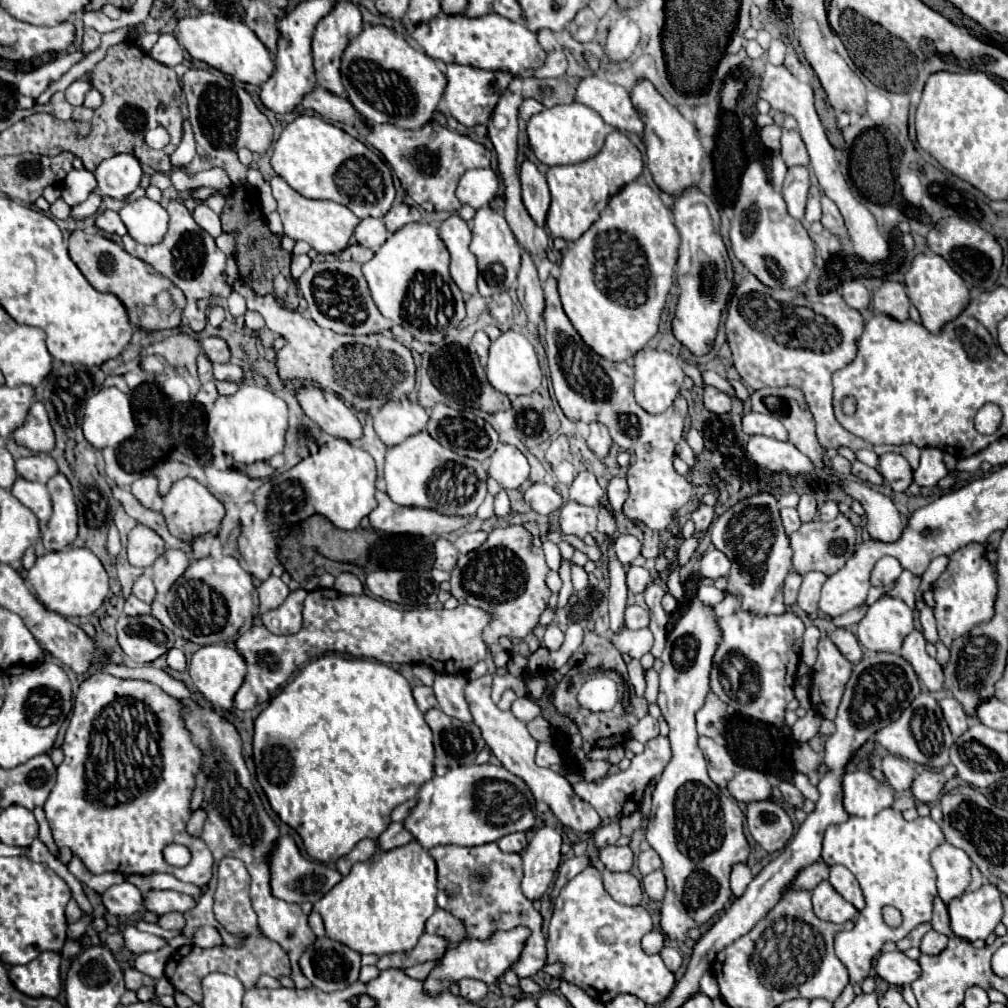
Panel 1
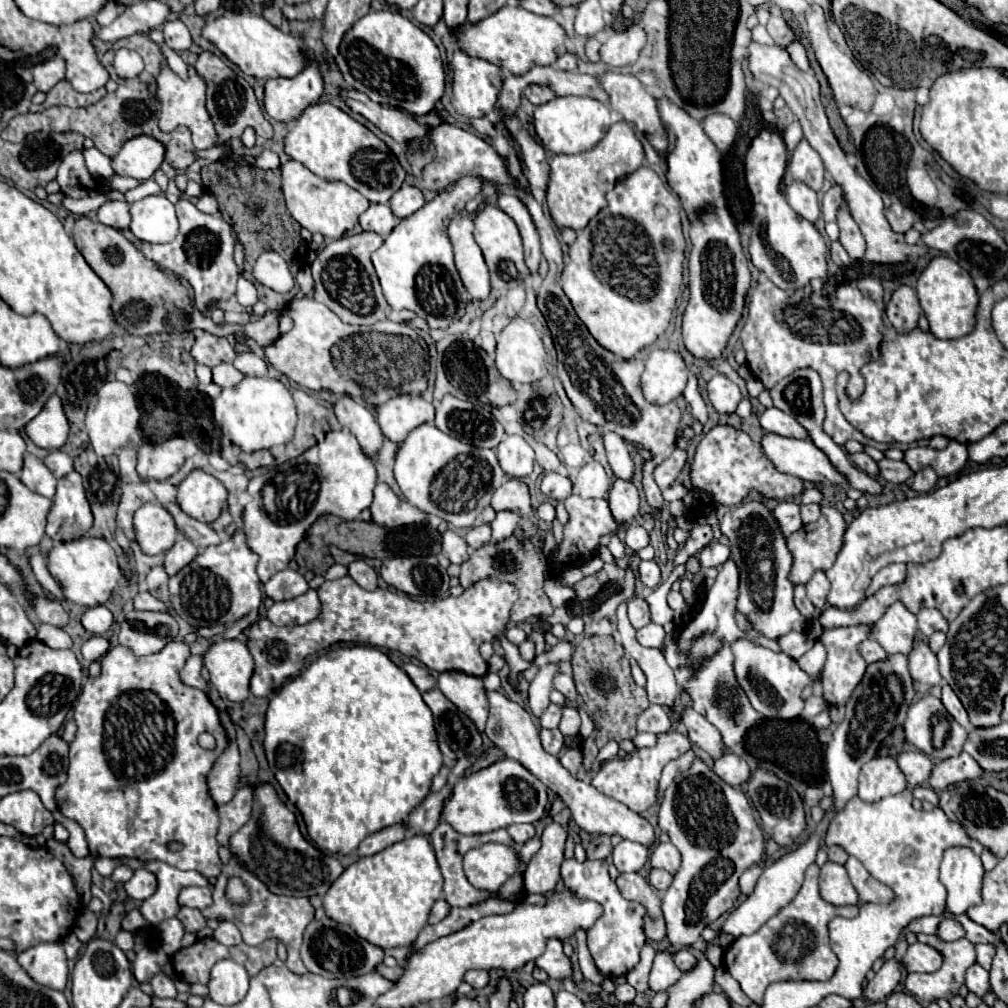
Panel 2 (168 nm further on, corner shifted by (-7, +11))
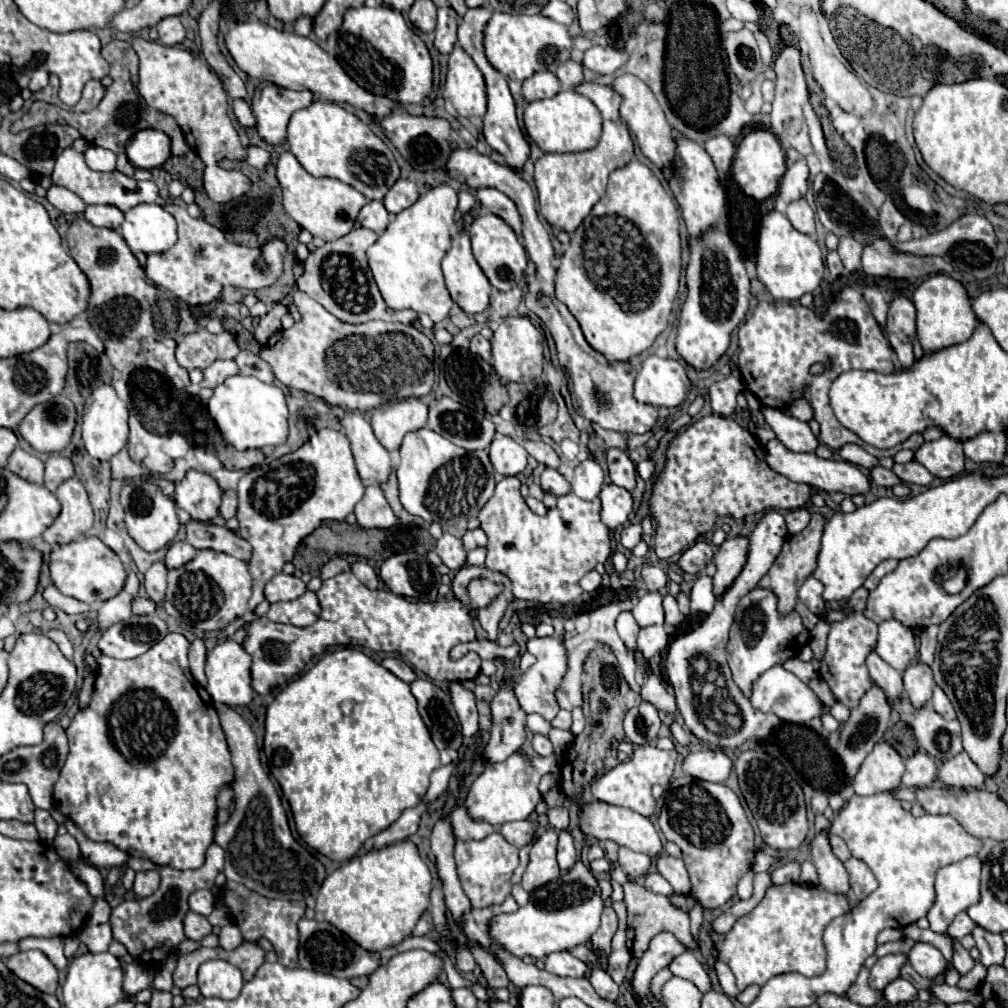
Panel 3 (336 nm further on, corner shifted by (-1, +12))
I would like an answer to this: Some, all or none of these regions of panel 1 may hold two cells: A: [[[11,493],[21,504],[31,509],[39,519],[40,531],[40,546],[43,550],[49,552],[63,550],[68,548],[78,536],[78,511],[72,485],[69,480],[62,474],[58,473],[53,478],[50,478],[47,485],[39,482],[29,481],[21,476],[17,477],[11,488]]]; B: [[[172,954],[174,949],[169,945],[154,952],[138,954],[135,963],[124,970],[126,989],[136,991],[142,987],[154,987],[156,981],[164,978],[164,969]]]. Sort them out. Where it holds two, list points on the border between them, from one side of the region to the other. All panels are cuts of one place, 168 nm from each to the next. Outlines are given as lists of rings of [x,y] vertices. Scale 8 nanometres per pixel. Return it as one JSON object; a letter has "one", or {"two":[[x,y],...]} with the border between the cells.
{"A":{"two":[[47,485],[46,490],[50,497],[52,511],[45,525],[41,528]]},"B":{"two":[[131,966],[152,977],[155,981]]}}

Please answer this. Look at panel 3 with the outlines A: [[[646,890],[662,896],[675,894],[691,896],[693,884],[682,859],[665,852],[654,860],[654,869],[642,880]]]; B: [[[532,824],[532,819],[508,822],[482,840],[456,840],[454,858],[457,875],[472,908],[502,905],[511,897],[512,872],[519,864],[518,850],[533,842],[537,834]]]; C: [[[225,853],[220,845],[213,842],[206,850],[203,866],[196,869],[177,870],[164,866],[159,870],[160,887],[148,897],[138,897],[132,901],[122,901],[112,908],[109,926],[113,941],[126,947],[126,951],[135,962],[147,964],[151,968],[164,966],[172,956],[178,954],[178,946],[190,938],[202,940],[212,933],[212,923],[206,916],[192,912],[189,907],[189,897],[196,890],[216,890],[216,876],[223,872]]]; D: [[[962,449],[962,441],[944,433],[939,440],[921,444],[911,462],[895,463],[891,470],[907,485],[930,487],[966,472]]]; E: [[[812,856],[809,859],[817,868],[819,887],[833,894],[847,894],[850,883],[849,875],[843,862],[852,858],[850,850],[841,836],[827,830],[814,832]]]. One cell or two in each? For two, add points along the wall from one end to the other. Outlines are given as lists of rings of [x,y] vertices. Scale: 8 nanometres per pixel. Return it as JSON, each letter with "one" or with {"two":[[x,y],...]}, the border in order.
{"A":{"two":[[653,869],[669,883],[674,892]]},"B":{"two":[[498,829],[498,832],[518,849]]},"C":{"two":[[190,910],[183,920],[183,930],[187,936]]},"D":{"two":[[914,460],[918,461],[938,481]]},"E":{"two":[[829,833],[828,842],[831,851],[842,863]]}}

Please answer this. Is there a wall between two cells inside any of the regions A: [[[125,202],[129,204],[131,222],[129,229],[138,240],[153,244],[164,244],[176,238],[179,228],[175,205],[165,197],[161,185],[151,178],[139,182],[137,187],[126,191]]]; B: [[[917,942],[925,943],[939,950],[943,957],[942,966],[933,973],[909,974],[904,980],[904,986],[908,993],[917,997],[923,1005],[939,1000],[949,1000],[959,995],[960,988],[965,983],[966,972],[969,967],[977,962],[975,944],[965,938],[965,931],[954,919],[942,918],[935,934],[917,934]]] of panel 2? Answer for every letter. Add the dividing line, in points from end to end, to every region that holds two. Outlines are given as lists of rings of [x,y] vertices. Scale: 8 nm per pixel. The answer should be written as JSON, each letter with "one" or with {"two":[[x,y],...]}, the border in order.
{"A":{"two":[[163,193],[147,194],[129,204]]},"B":{"two":[[935,933],[942,940],[946,941],[964,938]]}}

